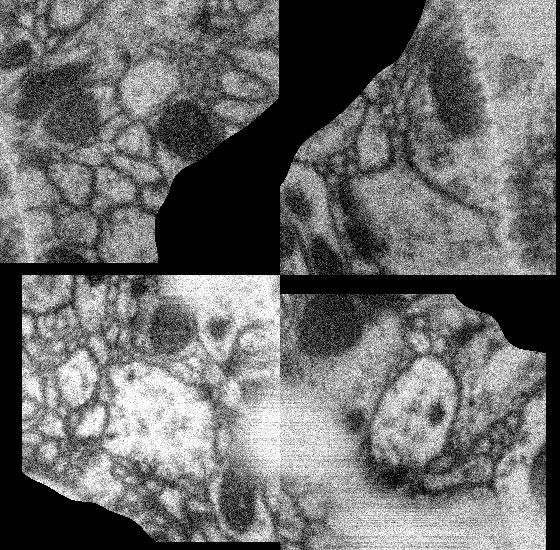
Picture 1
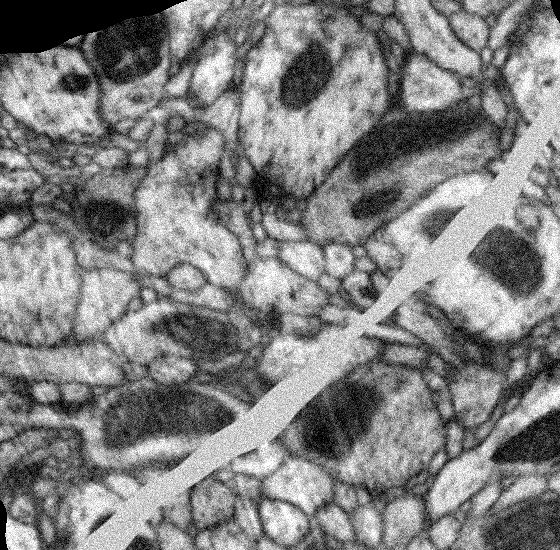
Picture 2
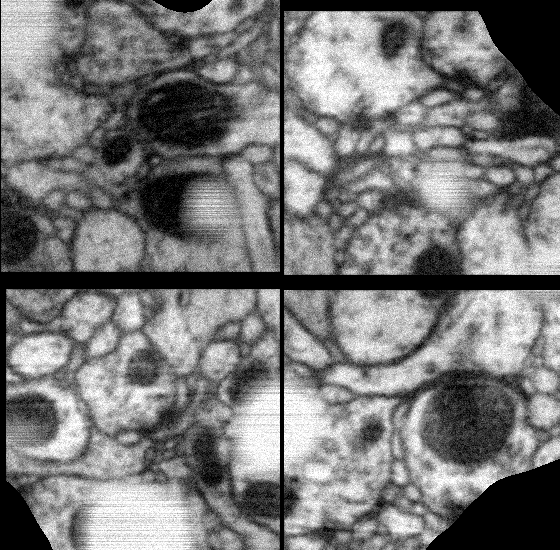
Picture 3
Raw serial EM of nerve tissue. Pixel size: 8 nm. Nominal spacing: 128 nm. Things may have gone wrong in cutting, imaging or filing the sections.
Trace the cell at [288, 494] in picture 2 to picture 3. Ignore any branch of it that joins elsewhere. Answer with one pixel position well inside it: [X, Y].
[84, 313]

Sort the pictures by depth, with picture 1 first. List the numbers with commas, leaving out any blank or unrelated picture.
1, 2, 3

